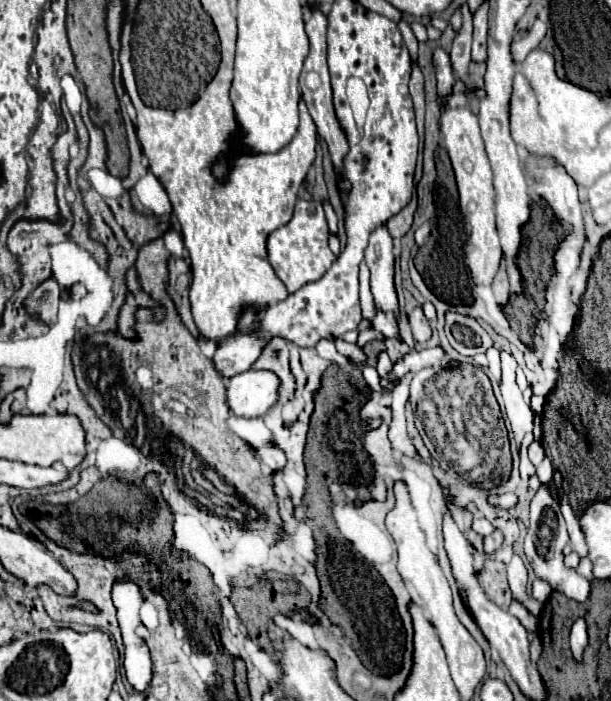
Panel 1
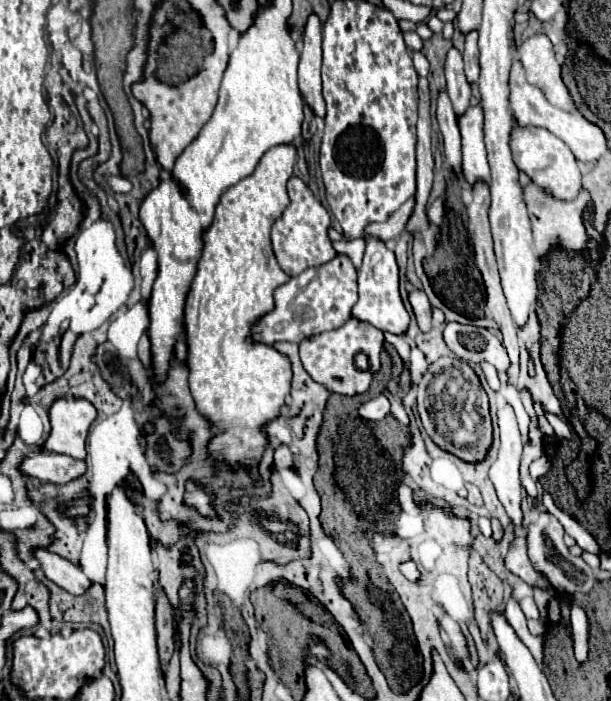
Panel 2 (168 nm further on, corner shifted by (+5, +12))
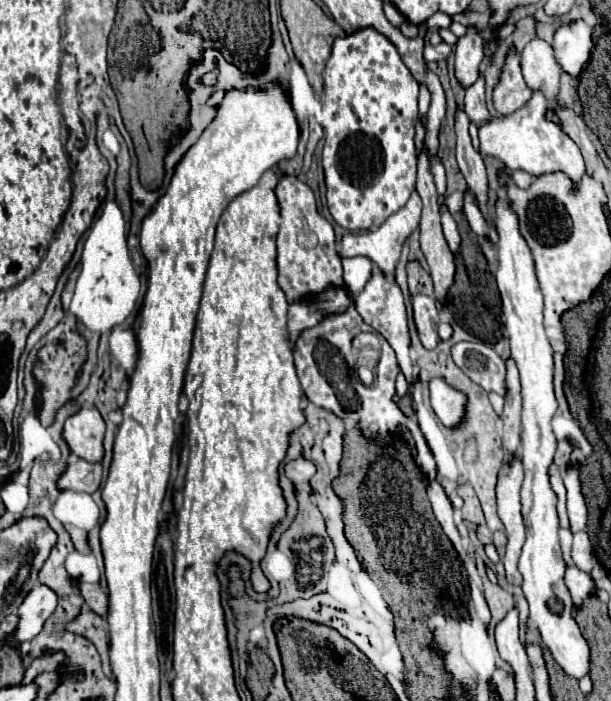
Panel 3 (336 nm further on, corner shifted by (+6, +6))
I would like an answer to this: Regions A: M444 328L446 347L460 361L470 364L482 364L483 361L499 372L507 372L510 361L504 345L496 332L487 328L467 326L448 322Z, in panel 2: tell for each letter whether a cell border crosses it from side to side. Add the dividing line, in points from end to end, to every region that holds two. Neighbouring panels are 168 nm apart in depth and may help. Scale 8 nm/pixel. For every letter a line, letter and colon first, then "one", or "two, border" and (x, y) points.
A: one

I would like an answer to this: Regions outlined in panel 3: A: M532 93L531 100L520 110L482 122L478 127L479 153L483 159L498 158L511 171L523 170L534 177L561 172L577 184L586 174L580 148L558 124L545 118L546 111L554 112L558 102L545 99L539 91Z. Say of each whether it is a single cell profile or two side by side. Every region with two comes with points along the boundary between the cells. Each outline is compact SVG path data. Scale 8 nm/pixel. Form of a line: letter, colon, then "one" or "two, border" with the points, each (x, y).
A: one

